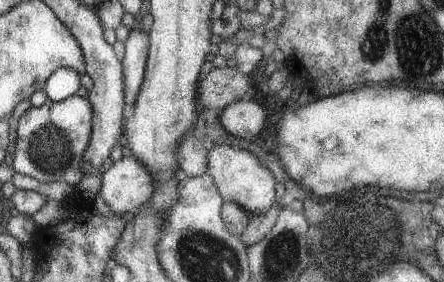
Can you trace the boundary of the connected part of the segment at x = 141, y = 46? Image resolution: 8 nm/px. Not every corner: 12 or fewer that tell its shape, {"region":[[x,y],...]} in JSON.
{"region":[[135,19],[121,58],[123,121],[144,80],[148,34]]}

